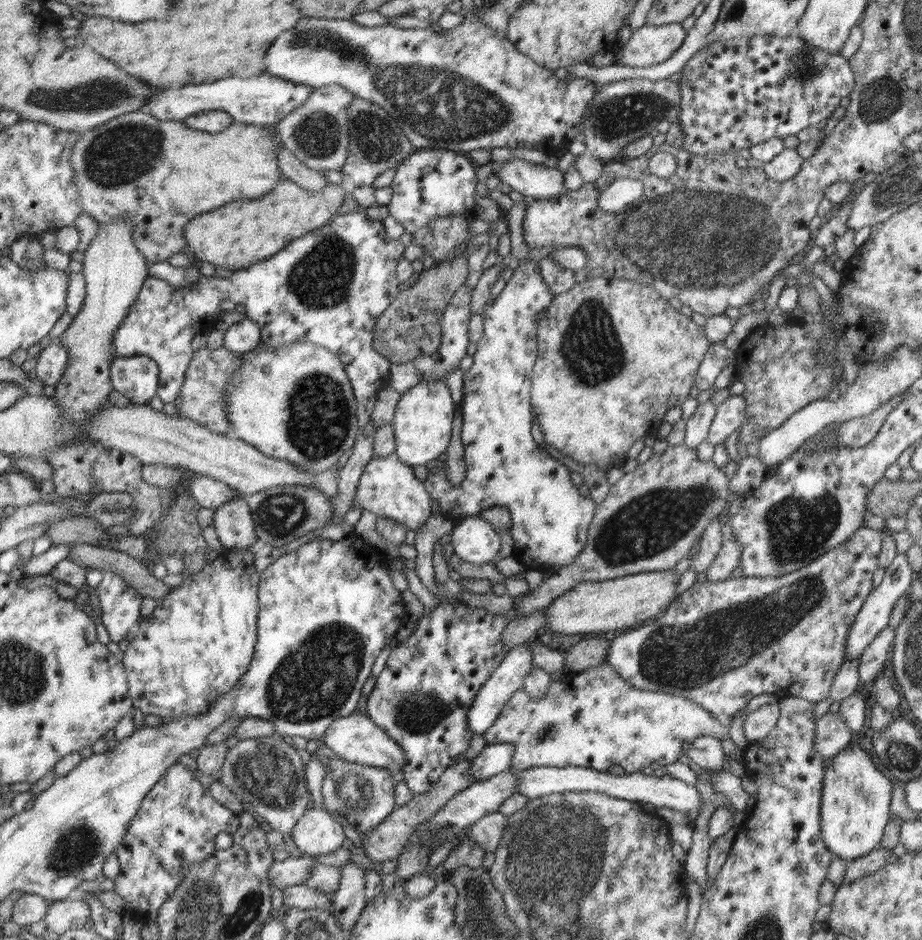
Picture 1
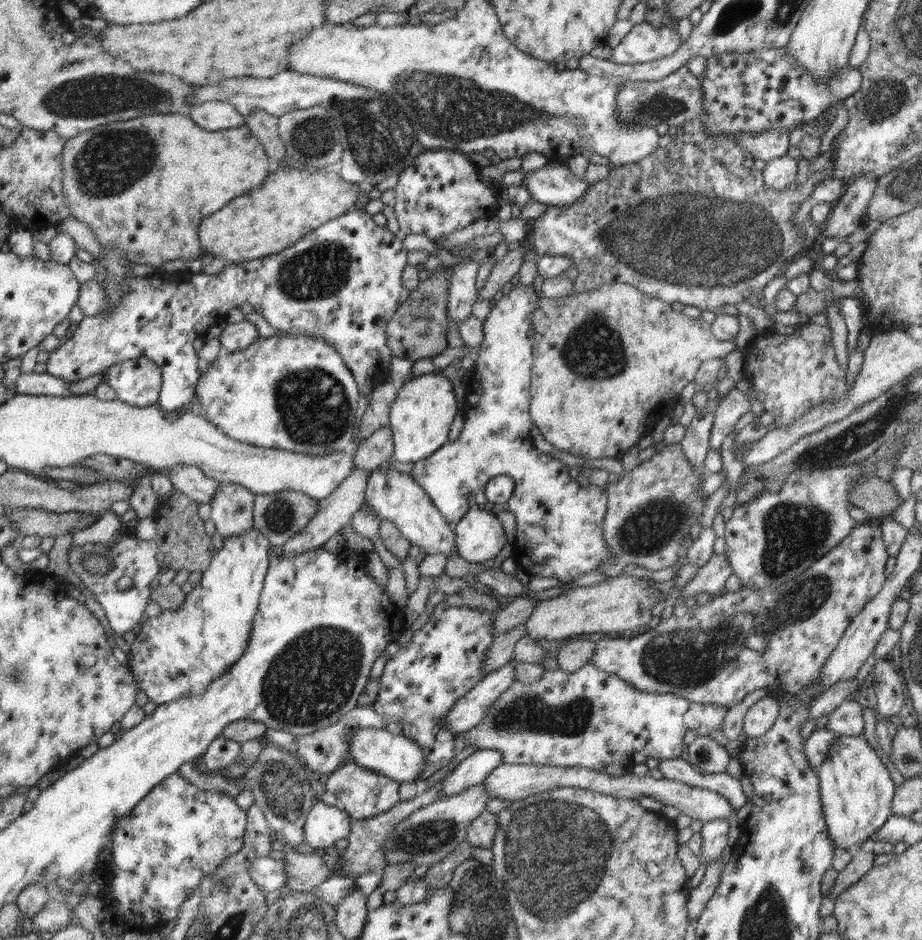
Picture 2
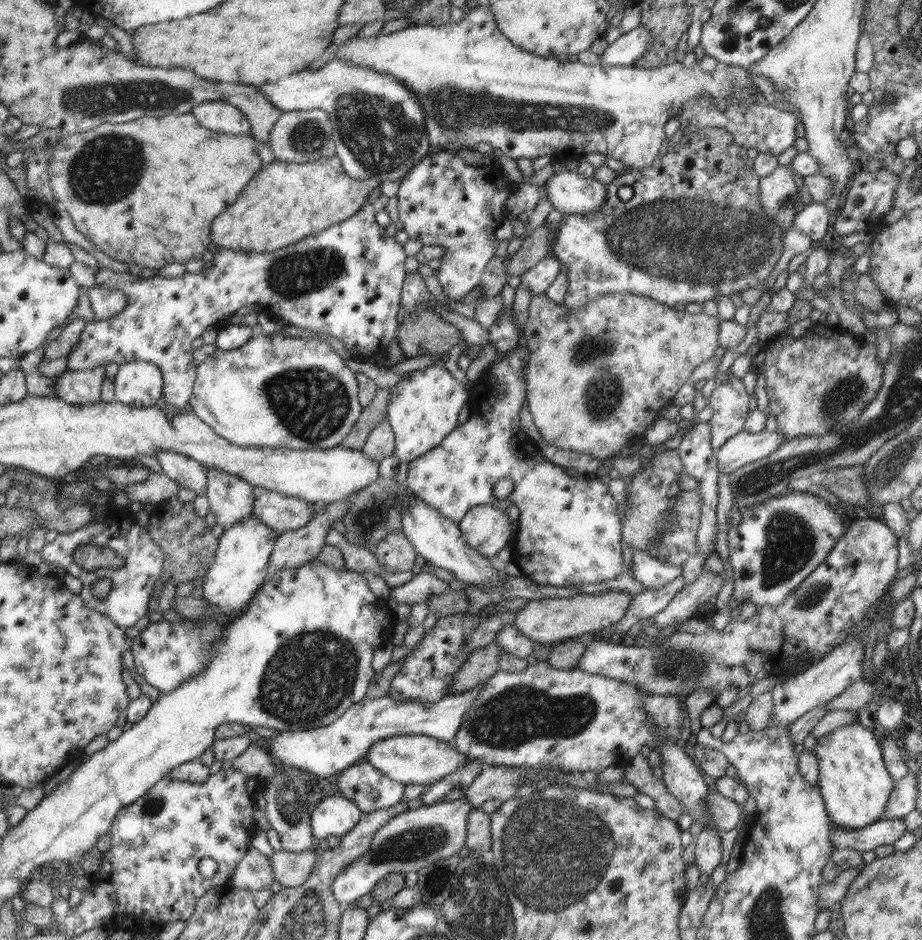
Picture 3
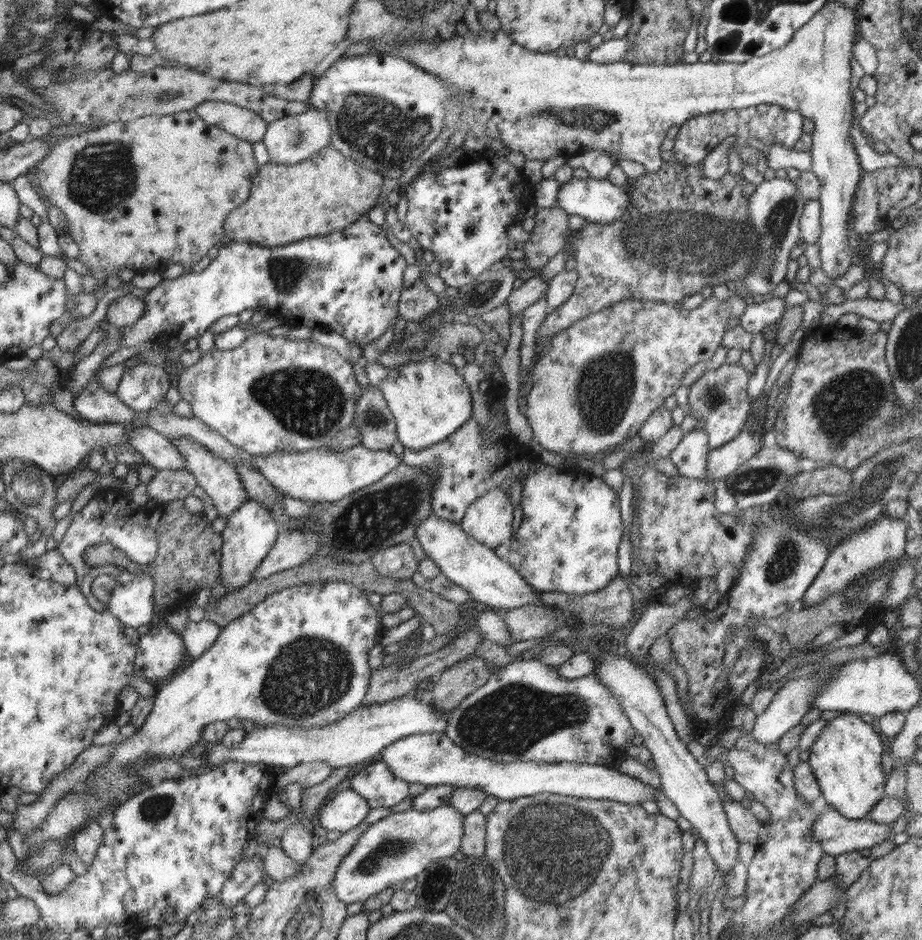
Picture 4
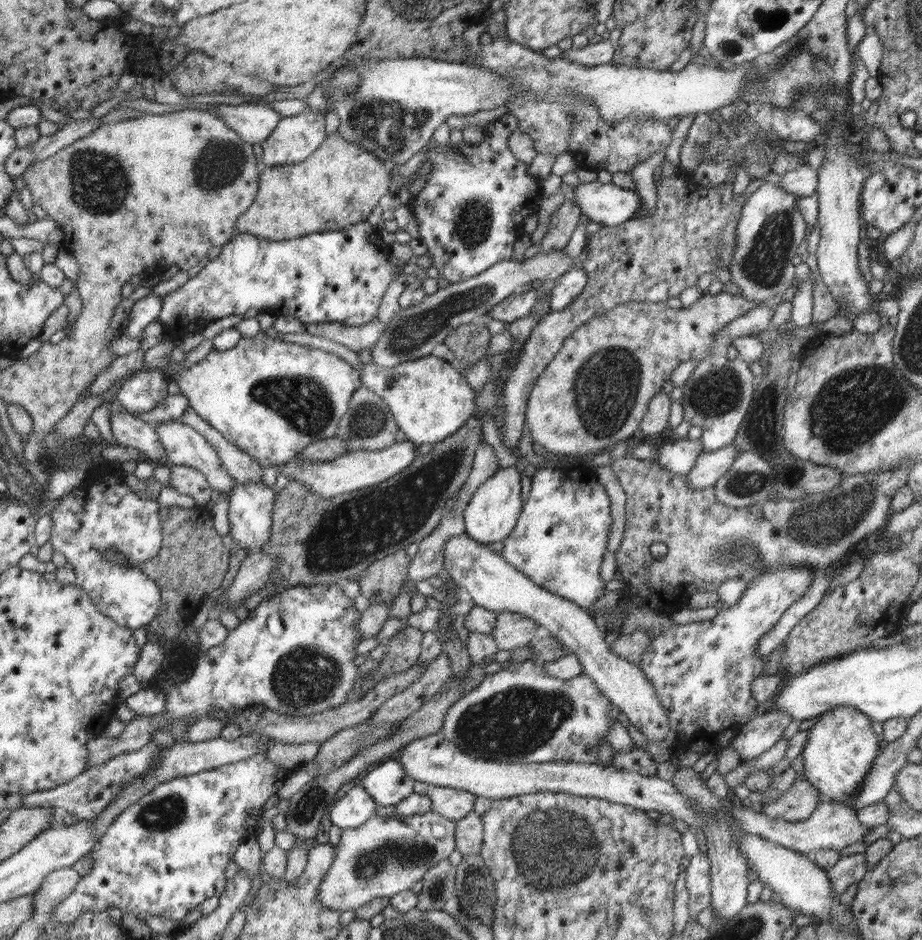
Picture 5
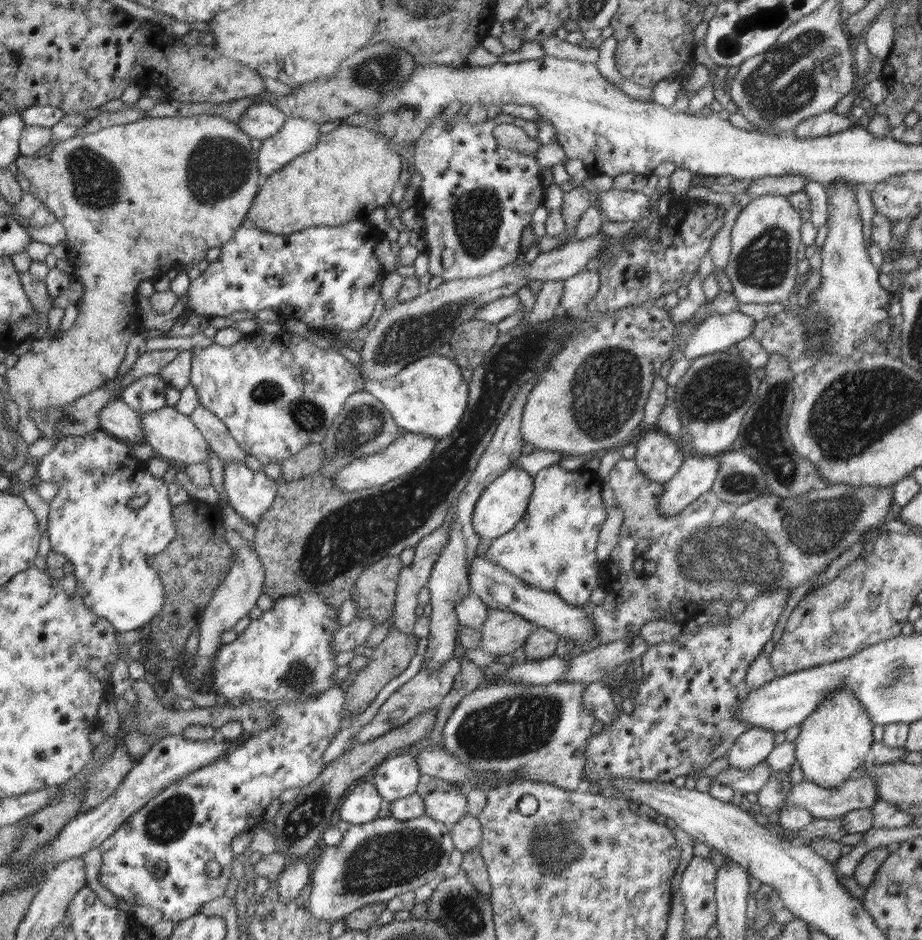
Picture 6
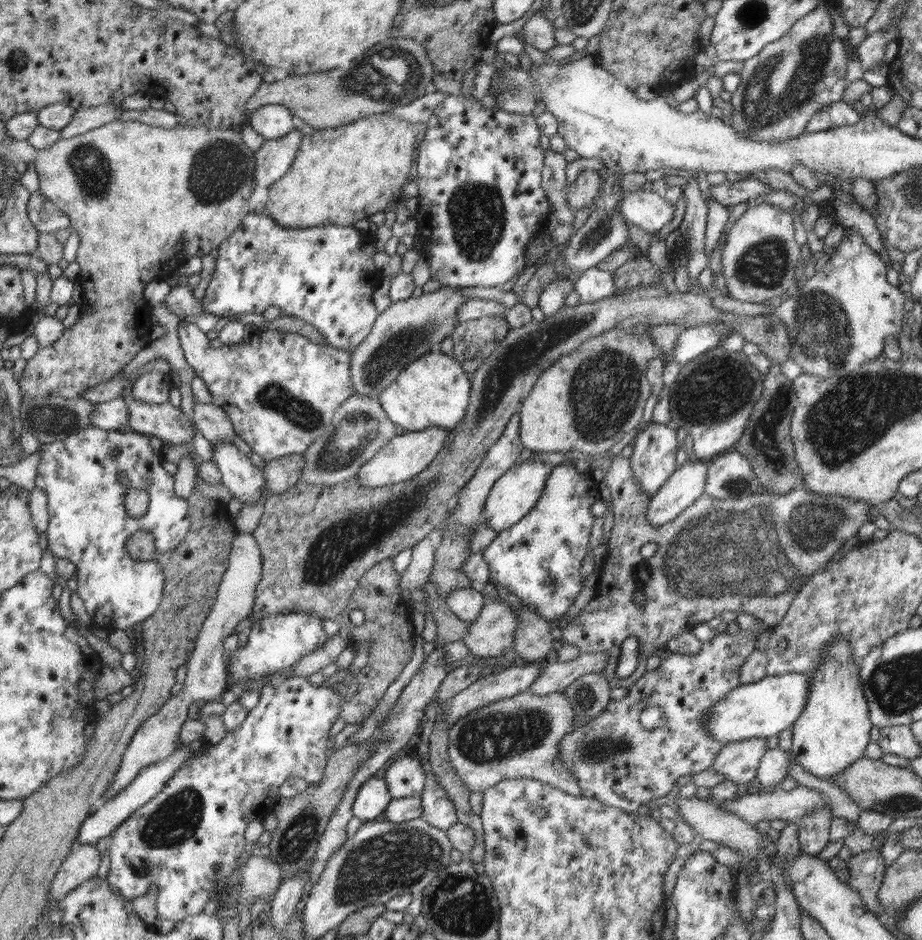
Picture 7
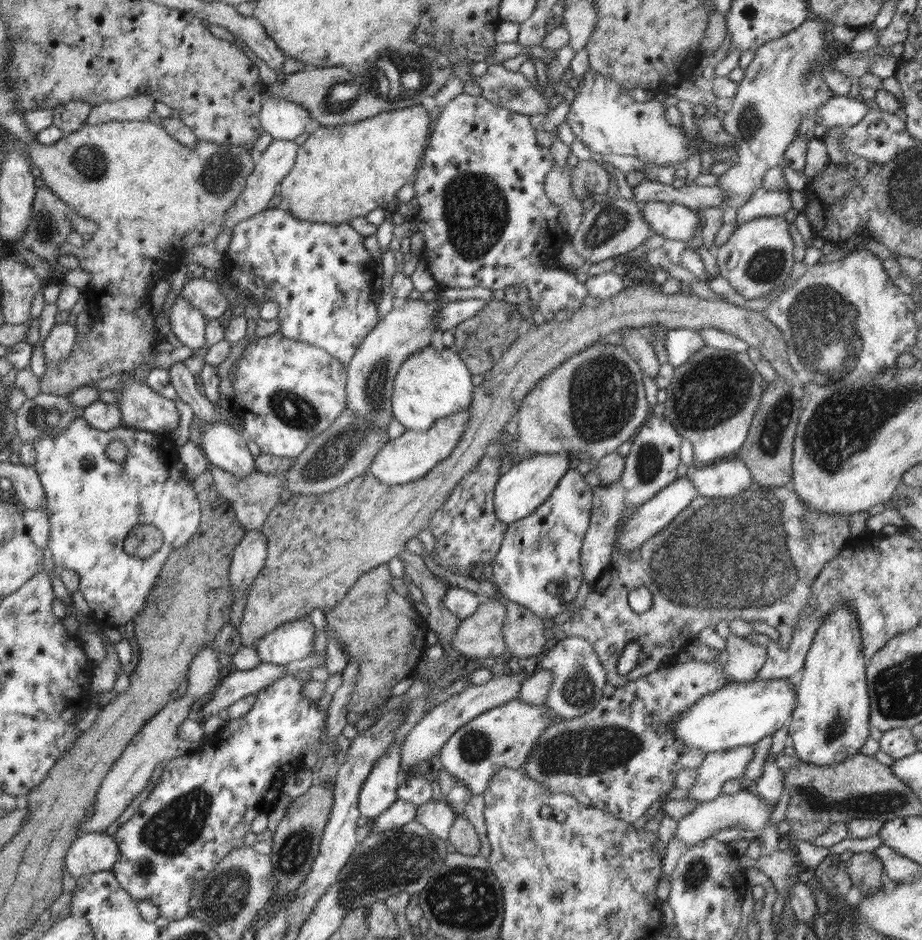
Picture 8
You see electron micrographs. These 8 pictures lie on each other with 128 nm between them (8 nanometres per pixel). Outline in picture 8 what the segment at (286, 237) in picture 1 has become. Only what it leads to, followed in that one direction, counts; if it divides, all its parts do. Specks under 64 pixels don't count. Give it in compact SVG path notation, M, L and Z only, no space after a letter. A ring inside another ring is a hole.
M422 105L401 110L385 111L371 118L336 126L316 128L302 146L298 146L292 170L282 179L278 193L292 217L300 221L350 223L357 217L366 217L376 208L397 203L396 194L404 184L413 183L423 153L428 146L430 112Z

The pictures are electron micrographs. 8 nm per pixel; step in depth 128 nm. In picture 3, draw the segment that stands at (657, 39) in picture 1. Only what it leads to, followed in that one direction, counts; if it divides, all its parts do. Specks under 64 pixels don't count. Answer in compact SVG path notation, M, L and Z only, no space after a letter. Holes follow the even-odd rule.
M640 25L609 44L600 56L600 65L622 67L634 65L634 62L649 50L651 42L651 34Z

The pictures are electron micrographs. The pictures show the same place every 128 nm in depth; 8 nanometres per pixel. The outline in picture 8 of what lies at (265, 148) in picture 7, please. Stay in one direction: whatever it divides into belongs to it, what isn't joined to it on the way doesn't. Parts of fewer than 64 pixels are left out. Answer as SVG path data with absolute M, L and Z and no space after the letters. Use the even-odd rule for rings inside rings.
M275 140L262 153L262 158L255 165L253 173L248 176L246 186L240 193L238 201L233 204L232 209L224 215L225 225L223 230L236 226L240 221L248 220L256 214L266 210L272 197L278 192L278 186L282 179L292 170L297 157L298 145L290 140Z

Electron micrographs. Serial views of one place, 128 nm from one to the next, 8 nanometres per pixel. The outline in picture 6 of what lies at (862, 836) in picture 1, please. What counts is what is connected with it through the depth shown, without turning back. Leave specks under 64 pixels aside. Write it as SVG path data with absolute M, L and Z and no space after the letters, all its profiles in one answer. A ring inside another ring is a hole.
M842 687L826 697L804 722L800 734L795 739L795 759L800 765L805 780L813 782L824 788L836 788L854 775L855 770L869 761L869 754L873 743L872 727L875 725L868 716L866 709L850 689Z

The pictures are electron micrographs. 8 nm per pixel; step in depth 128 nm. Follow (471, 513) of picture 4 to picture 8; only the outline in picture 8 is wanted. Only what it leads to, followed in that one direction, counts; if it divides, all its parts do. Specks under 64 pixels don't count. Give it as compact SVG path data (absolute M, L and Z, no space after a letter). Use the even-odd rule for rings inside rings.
M536 453L532 454L532 457L522 458L519 464L510 466L496 483L493 498L495 515L504 524L509 525L532 514L532 511L548 498L557 482L560 482L566 471L574 464L572 456L568 453Z

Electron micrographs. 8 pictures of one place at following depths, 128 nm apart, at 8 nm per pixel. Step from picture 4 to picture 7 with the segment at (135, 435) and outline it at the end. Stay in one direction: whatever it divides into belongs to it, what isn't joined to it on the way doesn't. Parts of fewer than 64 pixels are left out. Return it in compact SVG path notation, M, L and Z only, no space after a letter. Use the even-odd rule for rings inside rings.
M120 397L114 400L96 403L91 412L92 425L104 430L126 432L128 426L129 406L126 400Z

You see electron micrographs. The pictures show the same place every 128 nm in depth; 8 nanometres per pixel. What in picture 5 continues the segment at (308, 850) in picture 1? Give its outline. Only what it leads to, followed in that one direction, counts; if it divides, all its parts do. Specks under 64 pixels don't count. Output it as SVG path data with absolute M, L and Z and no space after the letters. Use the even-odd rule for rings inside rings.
M350 785L346 788L344 797L334 803L327 818L332 825L340 829L352 829L363 826L372 816L375 816L376 804L373 798L360 785Z

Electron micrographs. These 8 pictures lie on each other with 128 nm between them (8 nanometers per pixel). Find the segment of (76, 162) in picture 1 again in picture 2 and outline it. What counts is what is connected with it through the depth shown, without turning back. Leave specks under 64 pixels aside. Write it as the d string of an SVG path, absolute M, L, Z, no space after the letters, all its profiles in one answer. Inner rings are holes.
M150 114L142 116L142 118L132 118L125 121L109 122L103 126L98 126L93 130L88 130L78 134L75 138L66 140L64 149L62 150L62 170L63 170L63 195L64 202L70 210L70 214L87 224L96 235L98 242L103 246L104 250L117 249L123 250L129 262L136 264L146 264L154 269L158 269L167 260L184 260L187 264L192 262L198 263L204 254L203 248L200 246L198 236L198 225L206 216L216 213L224 206L227 206L235 197L250 192L252 189L260 186L270 173L271 160L265 153L264 148L256 136L248 130L246 124L244 126L236 126L236 128L223 129L215 132L200 129L188 114Z

